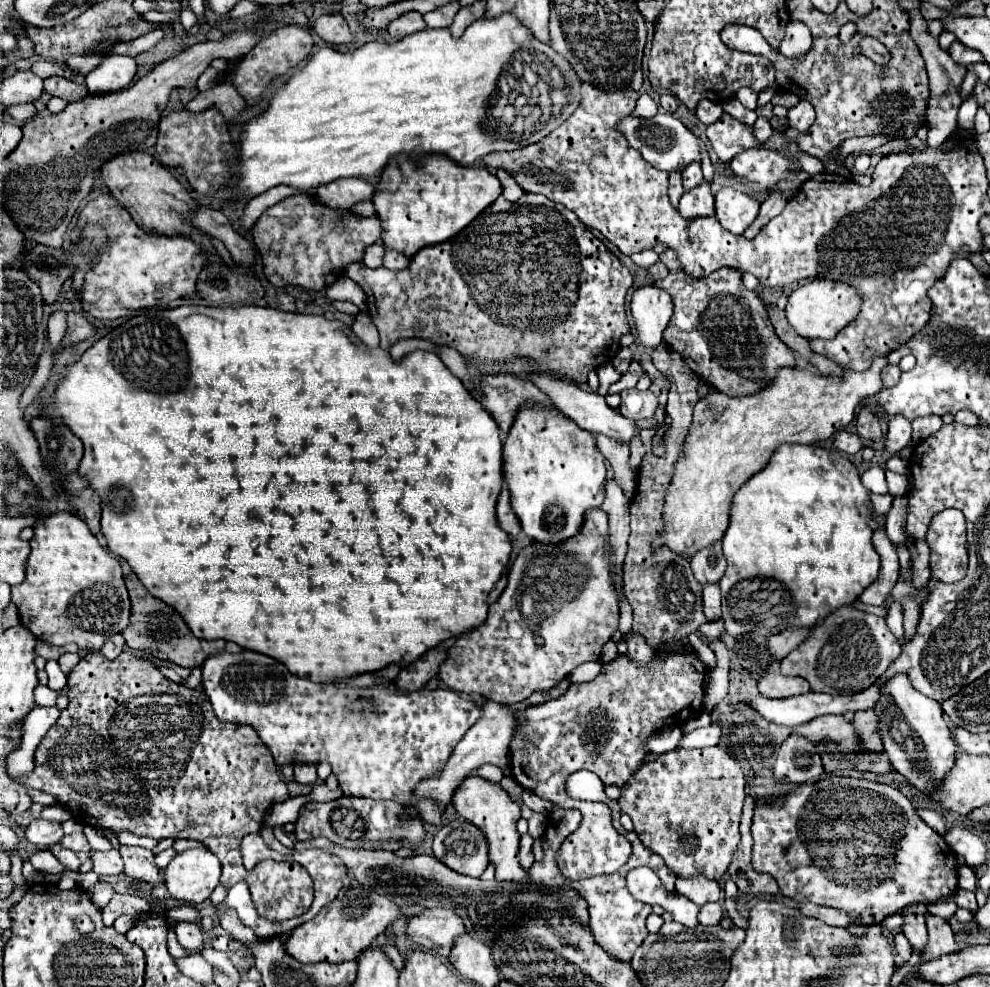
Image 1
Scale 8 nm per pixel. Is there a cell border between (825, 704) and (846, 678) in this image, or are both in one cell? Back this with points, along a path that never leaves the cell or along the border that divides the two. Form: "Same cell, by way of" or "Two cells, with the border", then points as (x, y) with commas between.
Two cells, with the border (811, 690), (813, 692), (829, 693), (830, 695), (855, 695), (856, 693), (861, 693), (864, 689), (869, 689), (877, 680), (884, 679)

